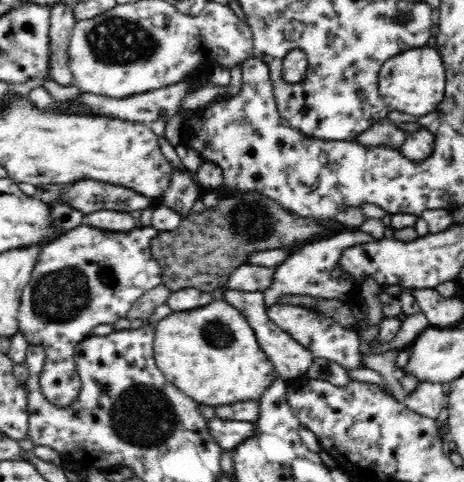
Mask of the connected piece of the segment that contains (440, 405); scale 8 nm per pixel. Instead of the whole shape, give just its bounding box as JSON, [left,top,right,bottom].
[405,382,447,420]

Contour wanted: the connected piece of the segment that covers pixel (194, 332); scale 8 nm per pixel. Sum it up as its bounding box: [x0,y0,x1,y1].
[154,298,276,406]

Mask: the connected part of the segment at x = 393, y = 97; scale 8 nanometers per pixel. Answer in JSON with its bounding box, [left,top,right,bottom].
[378,45,446,117]

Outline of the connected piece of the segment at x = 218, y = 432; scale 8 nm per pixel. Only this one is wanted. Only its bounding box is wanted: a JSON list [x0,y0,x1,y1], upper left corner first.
[207,417,255,451]

